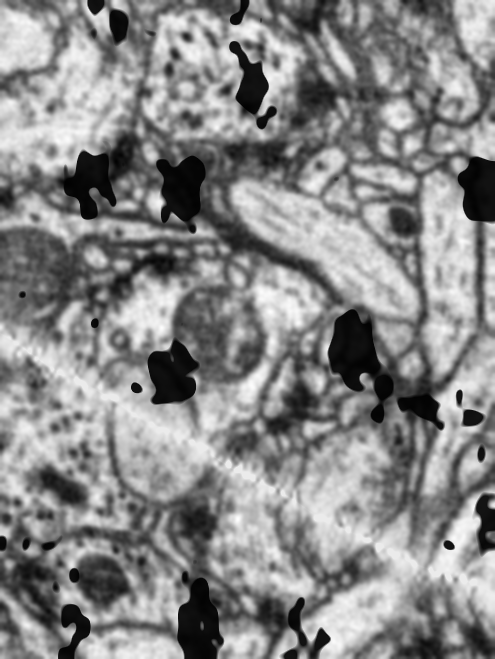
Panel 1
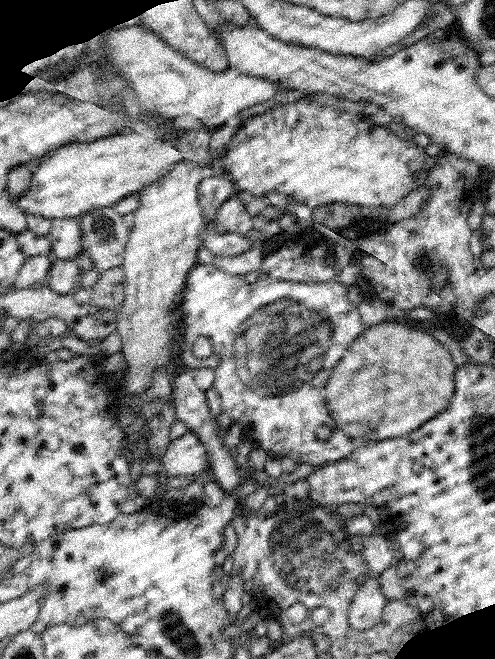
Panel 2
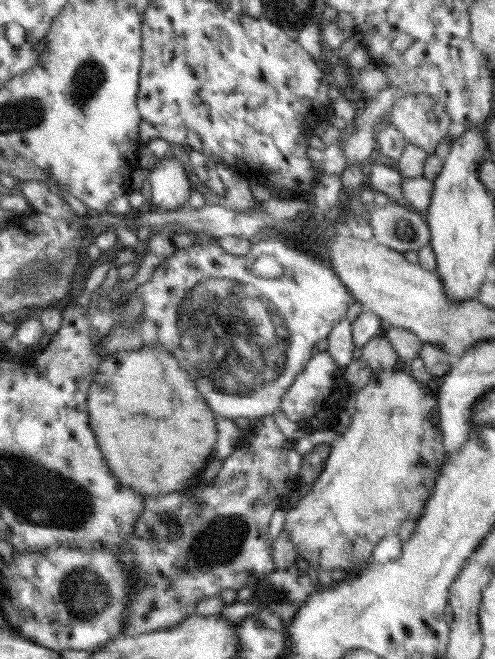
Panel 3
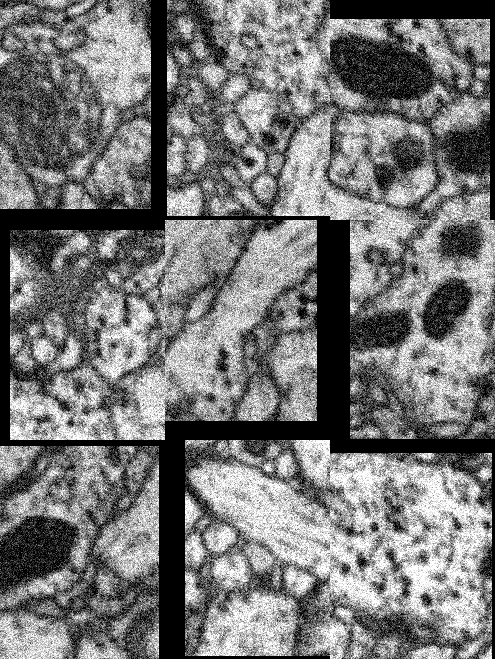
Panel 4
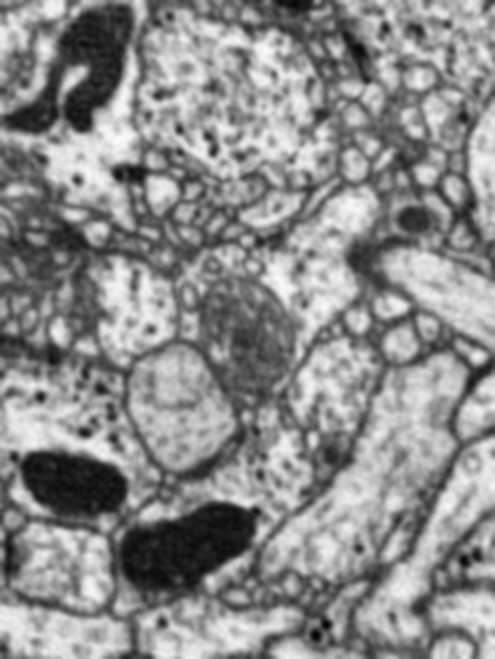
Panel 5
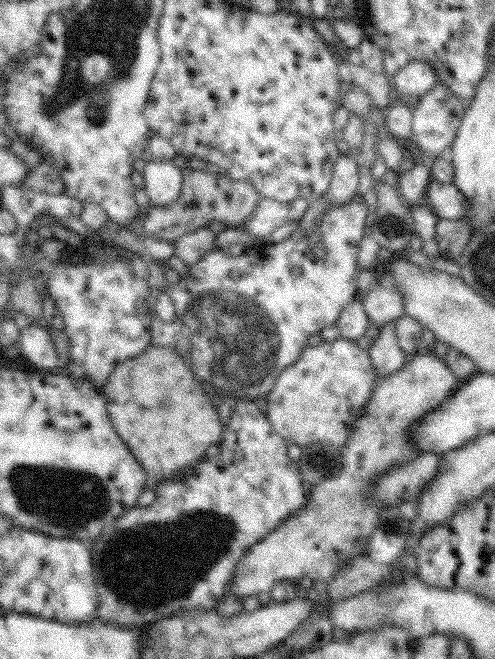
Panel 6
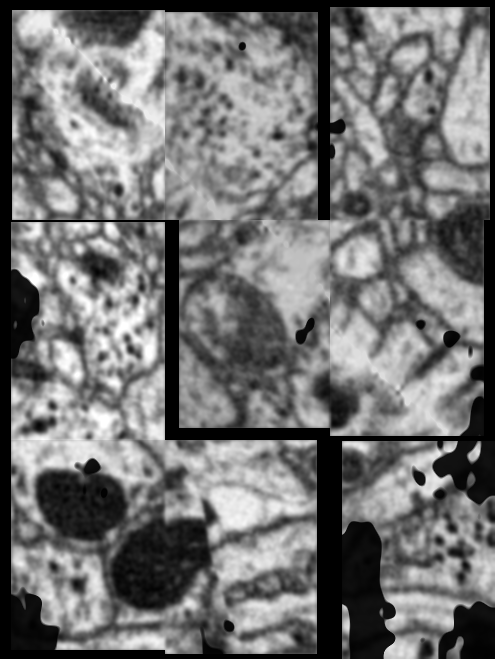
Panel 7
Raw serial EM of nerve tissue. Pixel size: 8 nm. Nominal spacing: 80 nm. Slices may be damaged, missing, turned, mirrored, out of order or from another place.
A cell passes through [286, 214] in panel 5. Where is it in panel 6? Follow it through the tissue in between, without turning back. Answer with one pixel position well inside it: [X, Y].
[270, 214]

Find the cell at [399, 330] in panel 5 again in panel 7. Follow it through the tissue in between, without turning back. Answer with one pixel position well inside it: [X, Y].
[364, 337]

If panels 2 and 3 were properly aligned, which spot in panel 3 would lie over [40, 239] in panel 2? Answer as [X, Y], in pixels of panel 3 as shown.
[416, 163]

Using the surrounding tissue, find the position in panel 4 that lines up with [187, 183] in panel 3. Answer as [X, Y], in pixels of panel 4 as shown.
[351, 644]

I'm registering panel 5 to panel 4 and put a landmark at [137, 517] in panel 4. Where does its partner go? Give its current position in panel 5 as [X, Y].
[322, 509]

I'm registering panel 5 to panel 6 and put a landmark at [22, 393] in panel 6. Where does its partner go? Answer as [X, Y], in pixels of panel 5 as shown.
[43, 383]

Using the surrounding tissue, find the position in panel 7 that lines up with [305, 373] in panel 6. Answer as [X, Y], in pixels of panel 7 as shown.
[325, 356]

